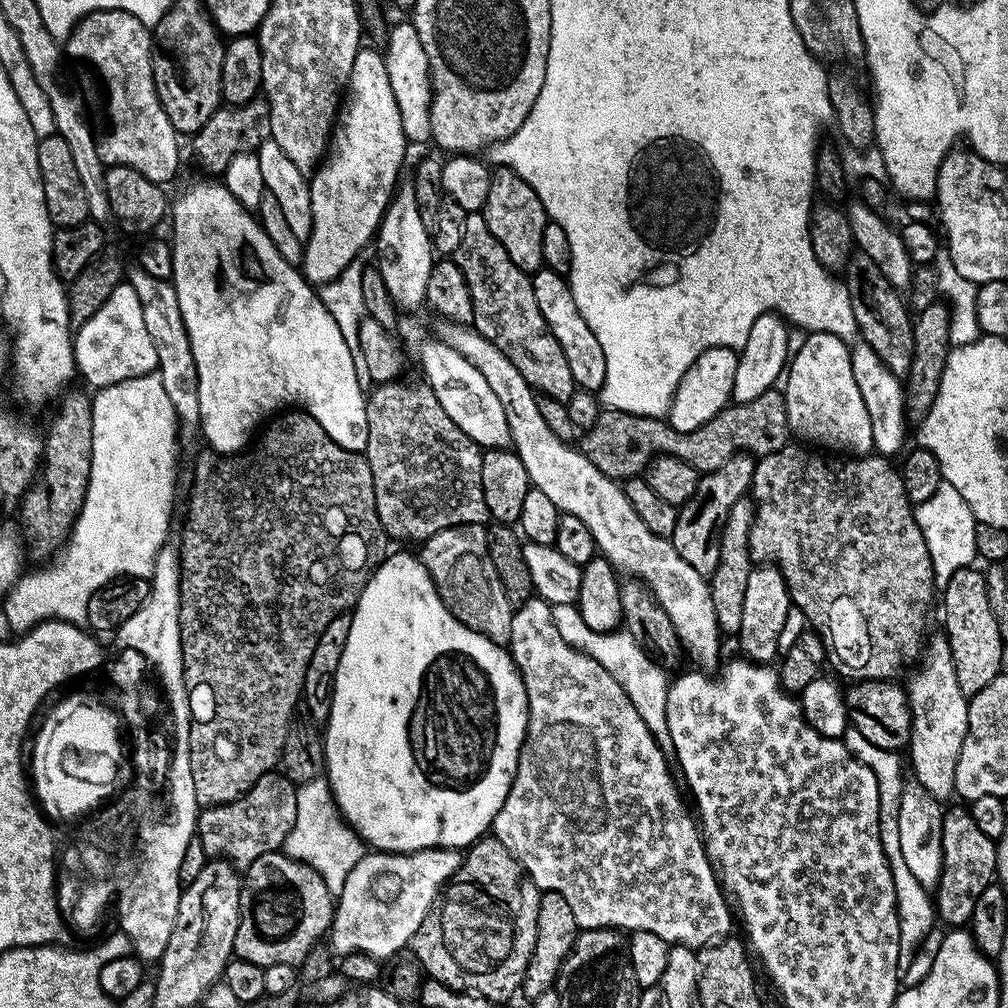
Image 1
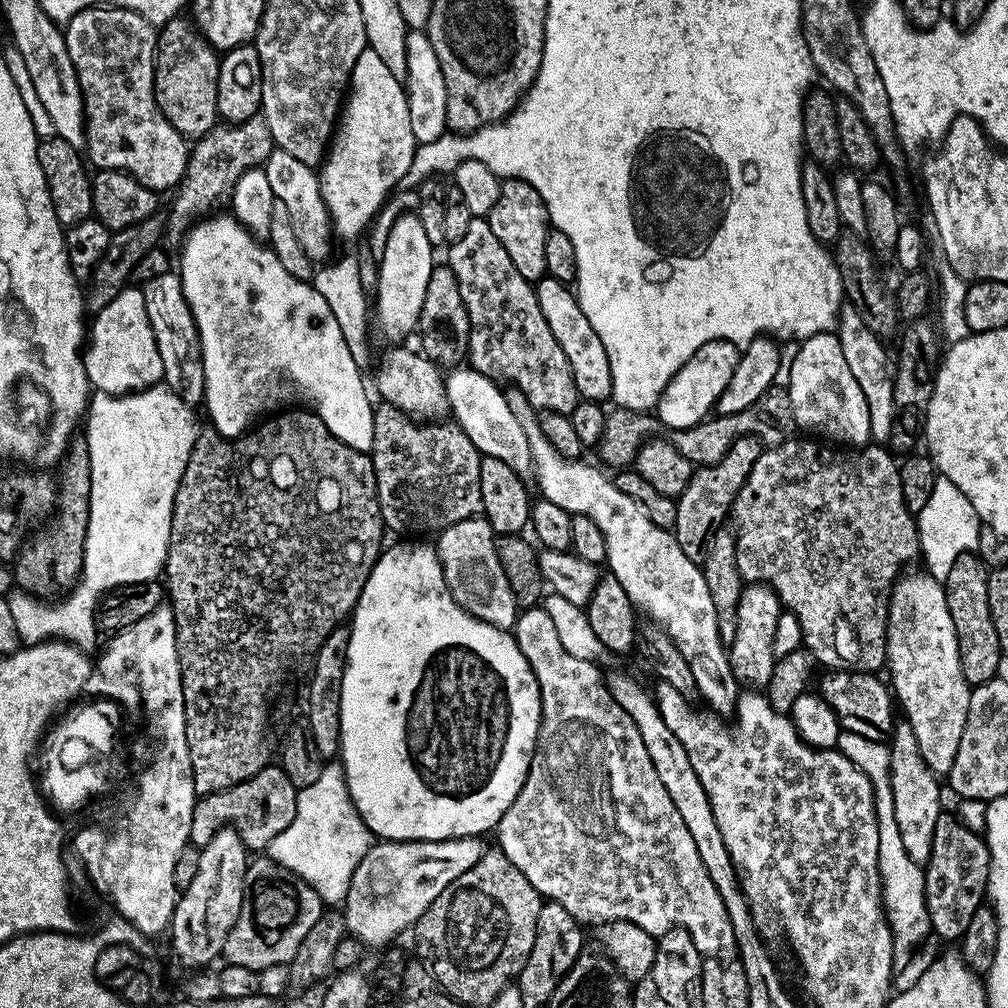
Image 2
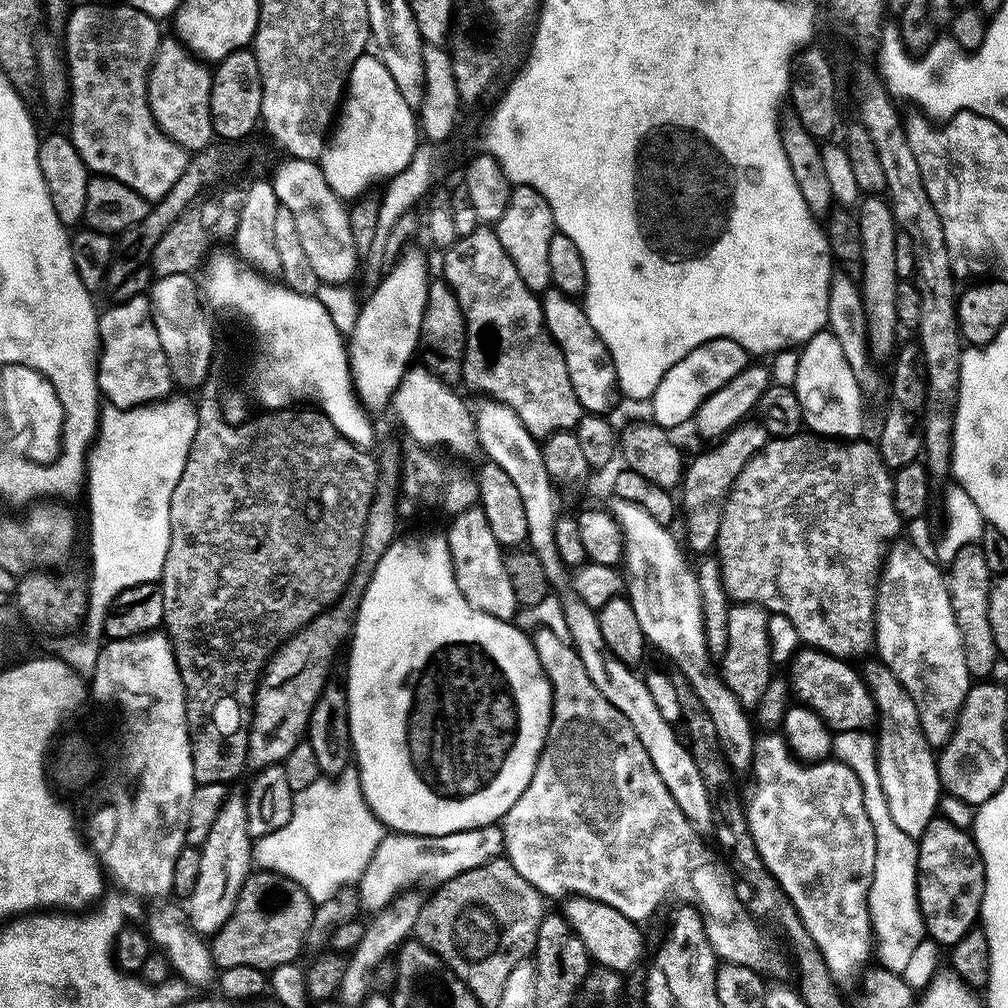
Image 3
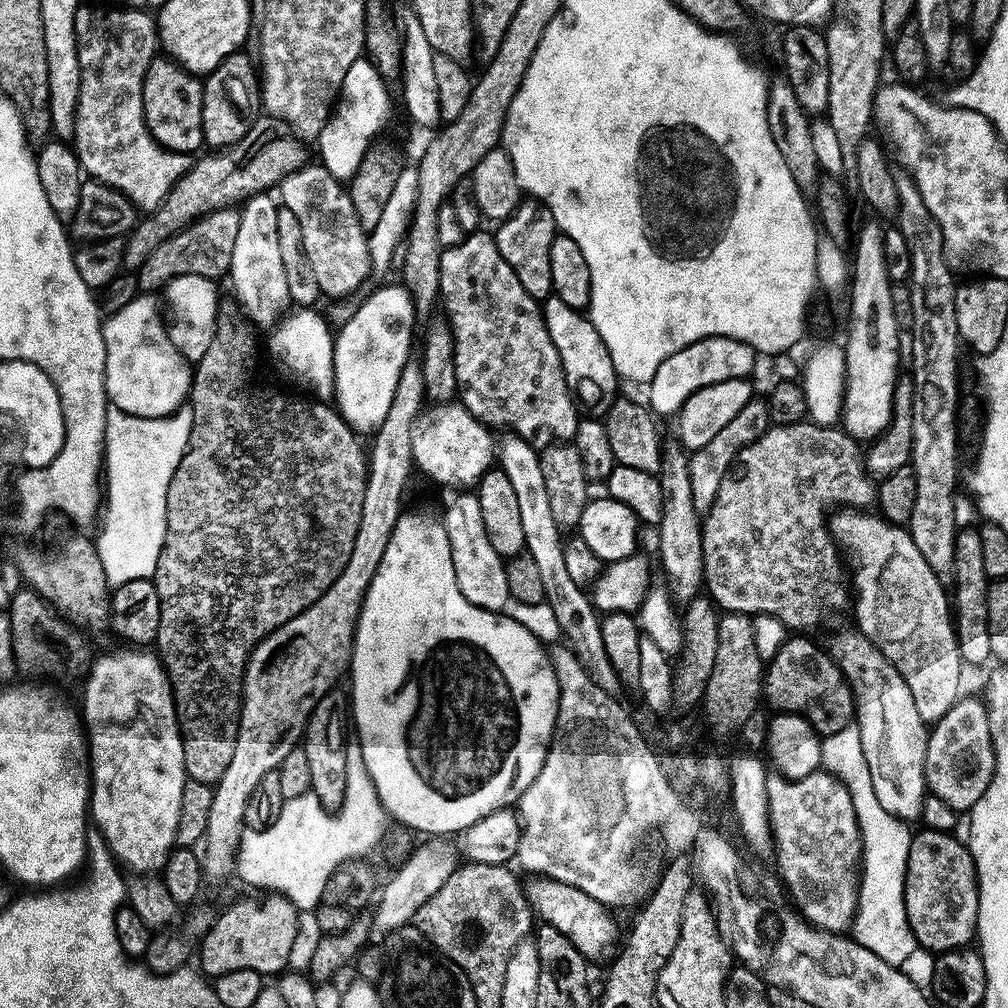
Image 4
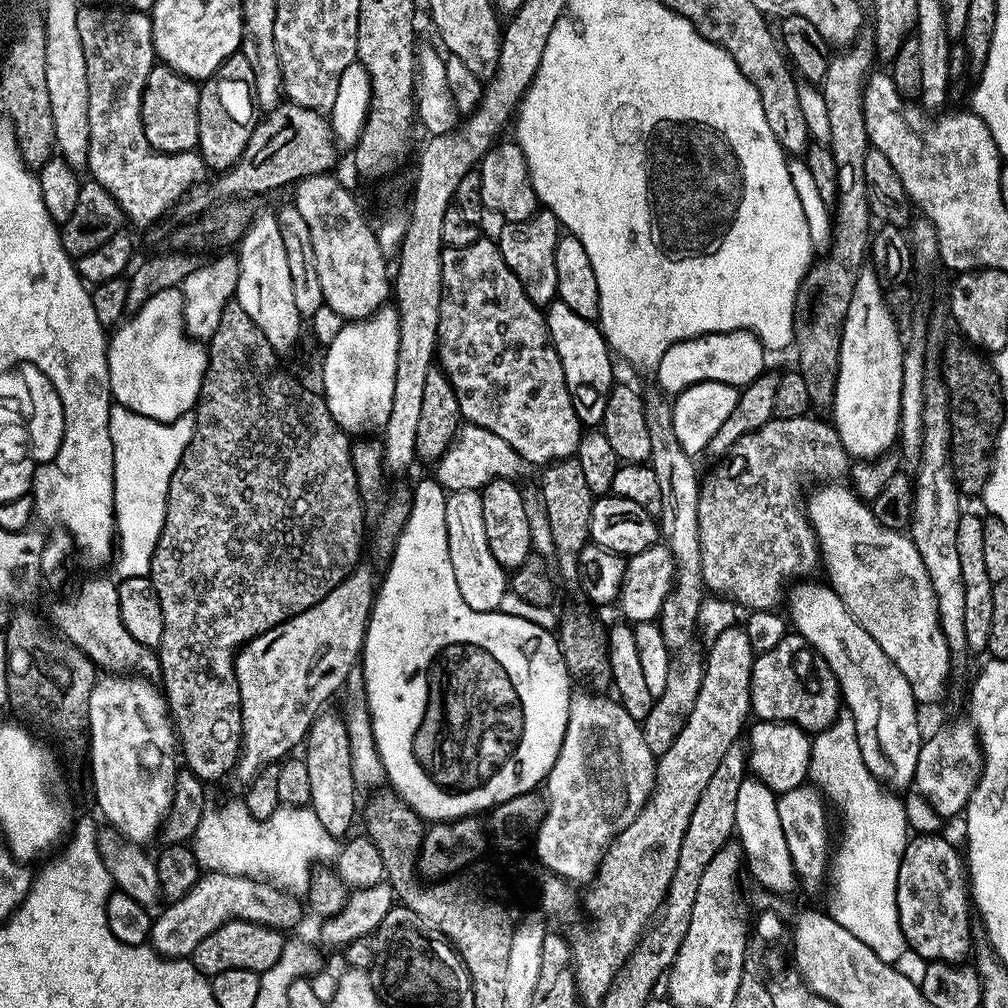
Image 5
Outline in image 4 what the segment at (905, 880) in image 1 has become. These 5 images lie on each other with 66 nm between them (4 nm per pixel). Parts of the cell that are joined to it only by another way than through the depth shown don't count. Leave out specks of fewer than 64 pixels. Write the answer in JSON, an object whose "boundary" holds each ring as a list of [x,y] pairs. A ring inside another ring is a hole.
{"boundary":[[[849,726],[838,730],[838,734],[830,734],[829,736],[823,737],[820,742],[820,768],[825,772],[831,772],[837,780],[841,780],[846,786],[846,790],[850,794],[854,806],[854,814],[856,815],[856,821],[860,827],[860,851],[862,853],[860,857],[860,863],[858,865],[858,911],[854,917],[854,928],[857,928],[857,932],[854,933],[854,939],[857,944],[866,946],[874,954],[878,954],[878,958],[882,958],[888,964],[894,964],[902,966],[906,962],[906,958],[916,956],[918,952],[918,945],[914,934],[908,928],[908,919],[904,916],[904,875],[906,874],[906,862],[908,861],[908,855],[910,854],[910,842],[913,838],[913,833],[908,832],[909,825],[901,822],[898,817],[894,814],[886,814],[886,810],[882,810],[882,806],[878,802],[878,798],[874,794],[874,782],[870,782],[870,766],[866,766],[866,758],[862,754],[862,738],[860,737],[860,729],[855,726]],[[887,900],[892,900],[892,928],[872,928],[872,923],[880,916],[880,904],[884,904]]]}

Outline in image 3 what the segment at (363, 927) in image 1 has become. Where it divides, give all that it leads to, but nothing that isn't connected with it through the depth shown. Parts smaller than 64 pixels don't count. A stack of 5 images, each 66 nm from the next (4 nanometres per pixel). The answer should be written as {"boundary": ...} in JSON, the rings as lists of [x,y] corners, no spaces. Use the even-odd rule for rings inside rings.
{"boundary":[[[496,824],[462,830],[445,836],[415,836],[389,831],[374,850],[374,856],[360,876],[360,904],[375,914],[387,908],[397,896],[415,889],[415,884],[439,886],[466,870],[474,870],[497,859],[504,852],[504,830]]]}

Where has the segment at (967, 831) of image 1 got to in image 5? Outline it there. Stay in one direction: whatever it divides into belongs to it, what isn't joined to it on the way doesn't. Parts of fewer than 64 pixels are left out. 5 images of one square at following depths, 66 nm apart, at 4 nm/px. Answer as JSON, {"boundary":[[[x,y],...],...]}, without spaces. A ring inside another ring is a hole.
{"boundary":[[[944,834],[913,835],[898,866],[896,887],[896,905],[905,945],[927,962],[958,964],[967,961],[968,951],[972,948],[972,924],[968,921],[968,902],[970,904],[970,880],[966,875],[966,860],[961,849],[959,852]]]}

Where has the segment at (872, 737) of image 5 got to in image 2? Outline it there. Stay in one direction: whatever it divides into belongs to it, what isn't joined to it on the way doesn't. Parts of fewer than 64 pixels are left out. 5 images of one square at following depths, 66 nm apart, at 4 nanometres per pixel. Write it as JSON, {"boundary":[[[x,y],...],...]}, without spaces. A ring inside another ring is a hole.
{"boundary":[[[906,722],[893,727],[888,744],[890,754],[890,794],[894,794],[894,819],[898,821],[898,834],[902,834],[902,846],[906,846],[906,854],[914,858],[921,866],[928,863],[934,826],[938,826],[938,818],[942,811],[940,805],[941,781],[933,775],[930,766],[922,762],[922,750],[918,750],[918,738],[914,738],[914,730]]]}

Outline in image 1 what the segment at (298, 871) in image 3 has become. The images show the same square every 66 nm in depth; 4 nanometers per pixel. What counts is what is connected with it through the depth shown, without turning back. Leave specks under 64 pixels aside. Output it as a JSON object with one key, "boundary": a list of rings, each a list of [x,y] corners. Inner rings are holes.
{"boundary":[[[321,776],[299,785],[296,790],[298,798],[298,813],[295,814],[295,826],[292,828],[283,846],[285,855],[309,864],[320,877],[326,882],[328,892],[337,896],[345,885],[347,874],[354,868],[366,854],[366,846],[362,839],[351,827],[345,824],[343,817],[339,813],[339,808],[332,799],[332,792],[329,790],[327,777]]]}

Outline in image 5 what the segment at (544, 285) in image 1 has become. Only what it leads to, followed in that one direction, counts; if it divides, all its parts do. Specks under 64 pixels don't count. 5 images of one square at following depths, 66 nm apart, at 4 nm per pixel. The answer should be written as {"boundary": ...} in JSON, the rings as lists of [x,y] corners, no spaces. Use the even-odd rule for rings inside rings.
{"boundary":[[[559,298],[547,305],[546,319],[548,337],[552,339],[554,350],[562,362],[562,374],[570,390],[574,414],[578,414],[581,425],[603,425],[606,398],[614,383],[612,377],[614,356],[608,347],[608,341],[604,339],[603,332],[593,321],[578,318],[578,314],[574,314],[574,310],[570,310],[570,306],[566,306]]]}

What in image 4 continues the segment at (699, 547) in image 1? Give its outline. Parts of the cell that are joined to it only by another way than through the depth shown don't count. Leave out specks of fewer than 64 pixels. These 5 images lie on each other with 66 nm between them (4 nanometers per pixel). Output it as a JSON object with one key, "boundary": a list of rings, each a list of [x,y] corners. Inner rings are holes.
{"boundary":[[[753,398],[746,402],[746,406],[742,406],[742,410],[738,410],[738,414],[734,414],[734,419],[728,425],[722,426],[722,430],[718,430],[718,434],[710,438],[710,442],[706,442],[706,446],[695,449],[689,455],[690,494],[696,513],[706,514],[710,506],[714,506],[714,498],[718,498],[718,486],[722,486],[722,478],[726,478],[737,454],[758,438],[762,438],[762,434],[767,432],[769,427],[767,399]]]}

